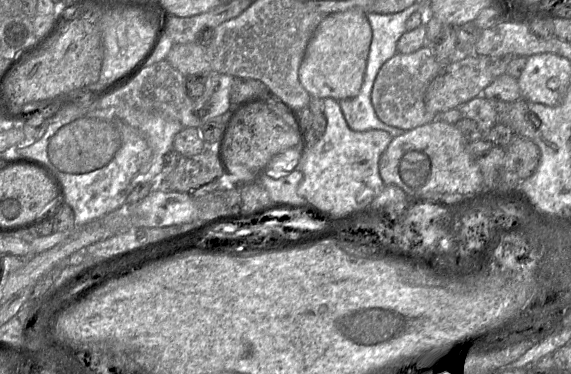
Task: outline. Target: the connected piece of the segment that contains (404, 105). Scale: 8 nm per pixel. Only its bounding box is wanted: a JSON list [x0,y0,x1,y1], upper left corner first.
[371,47,442,131]

